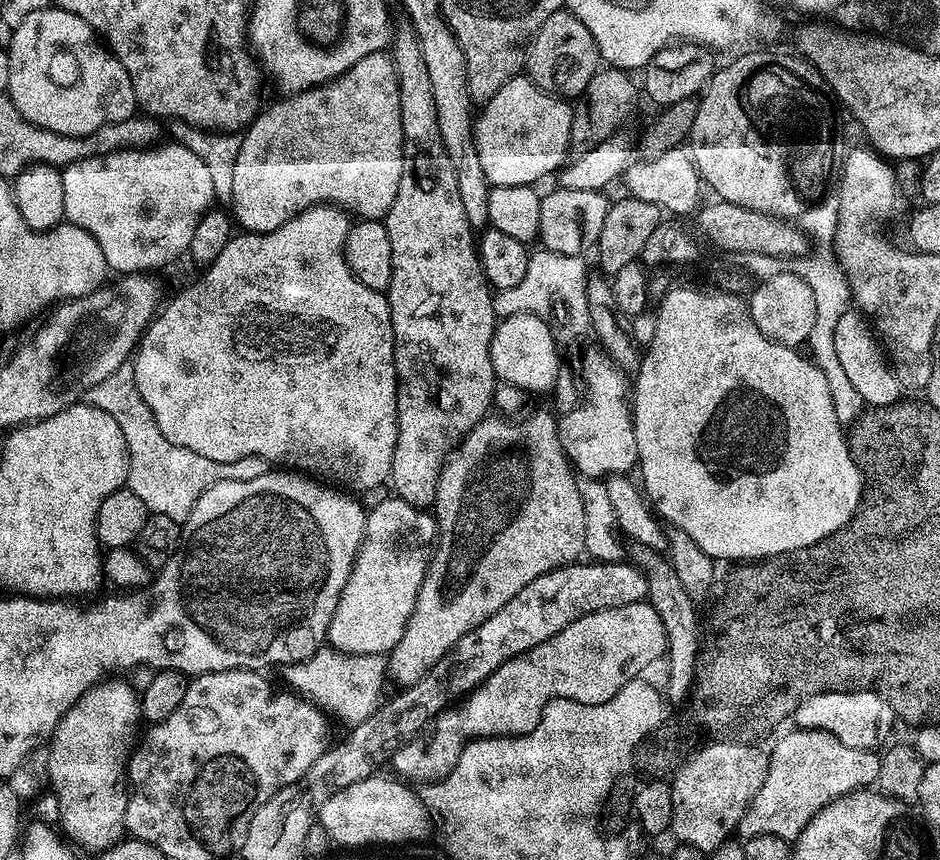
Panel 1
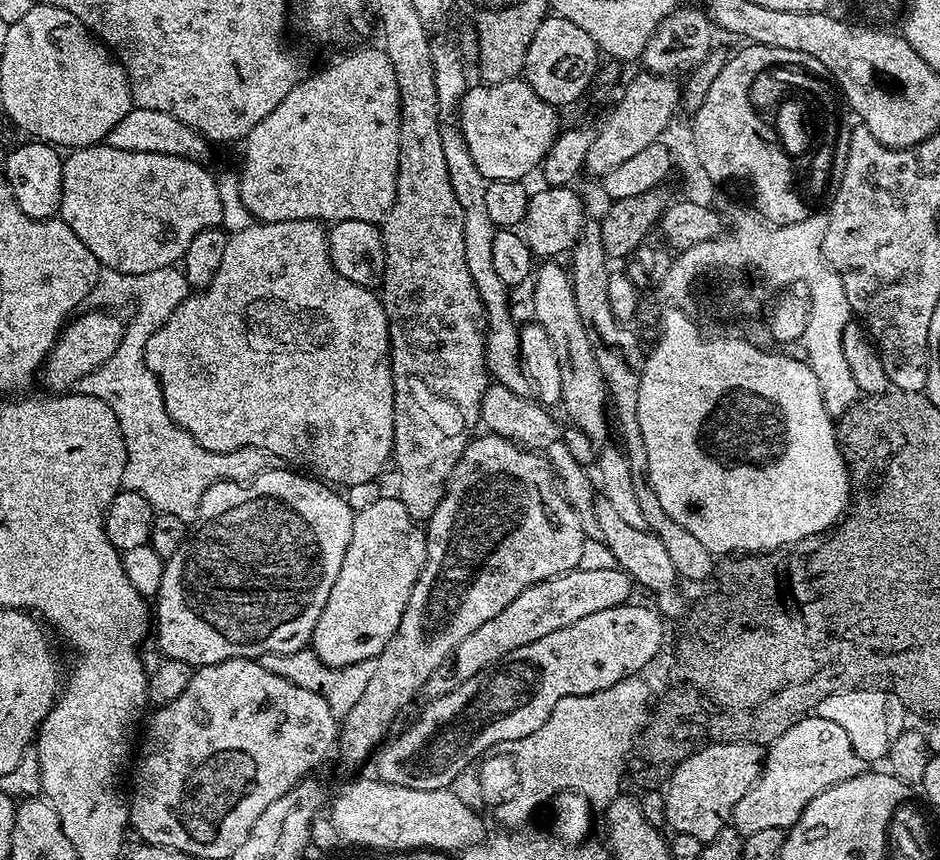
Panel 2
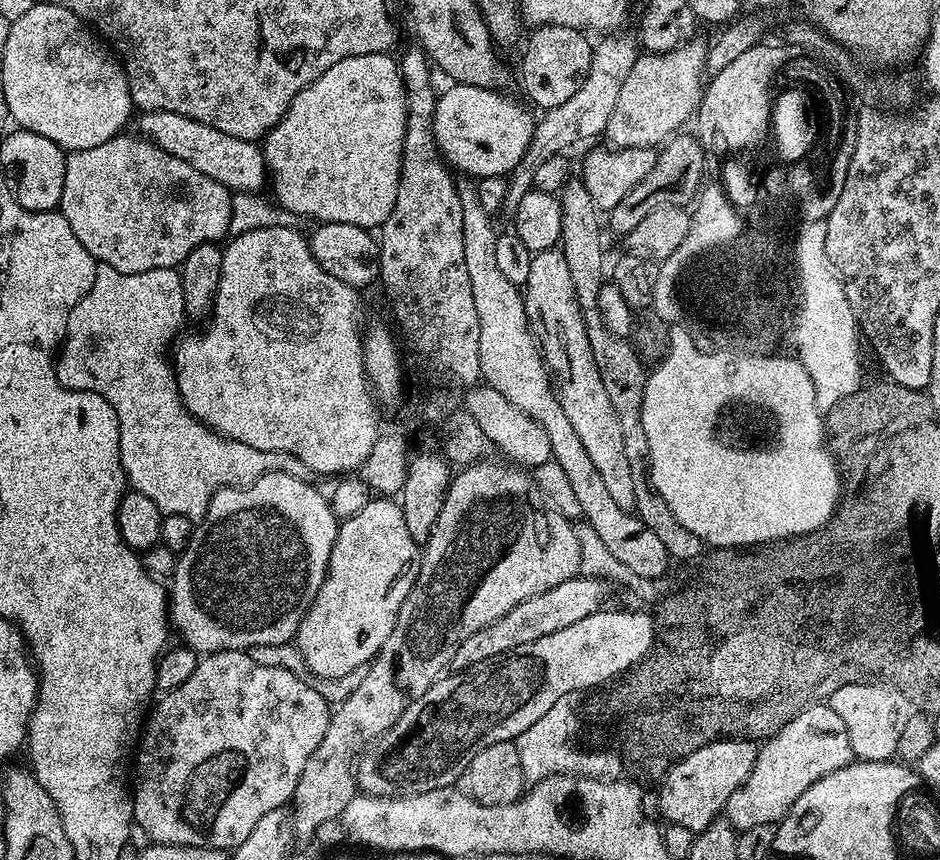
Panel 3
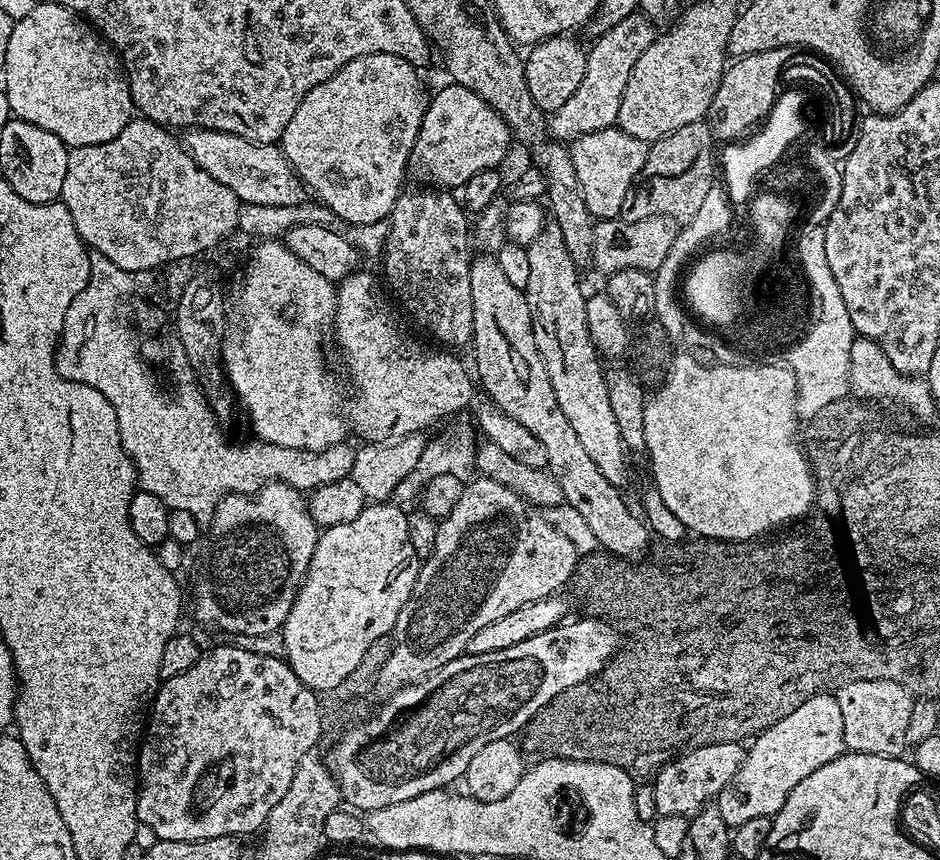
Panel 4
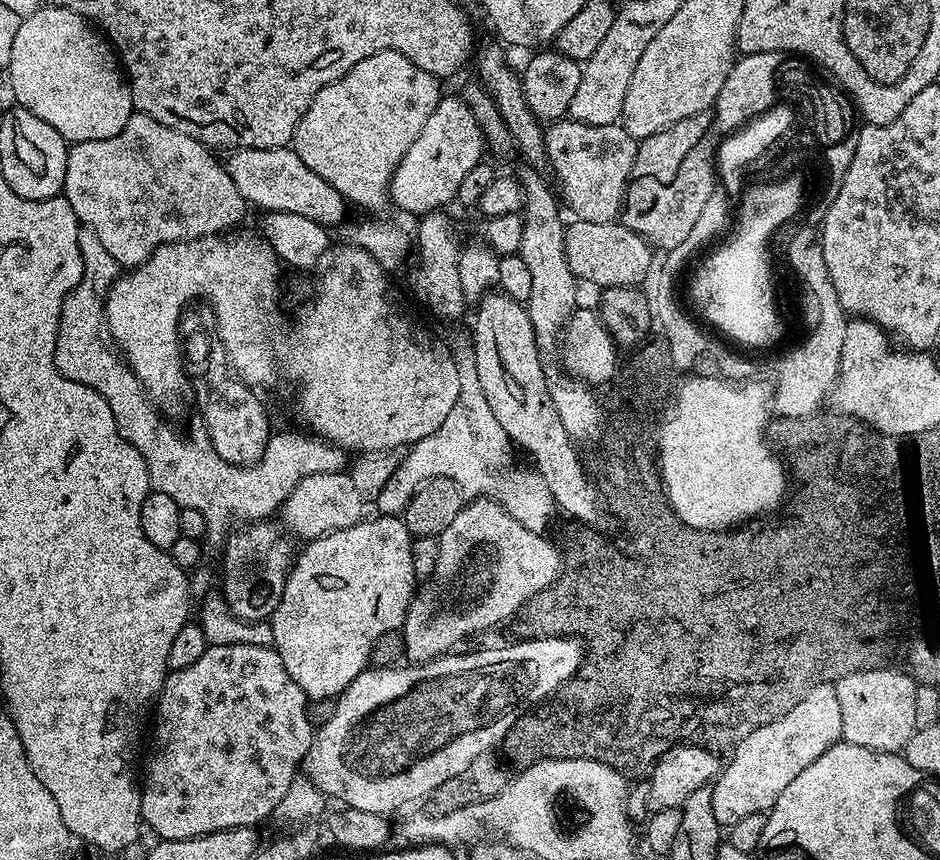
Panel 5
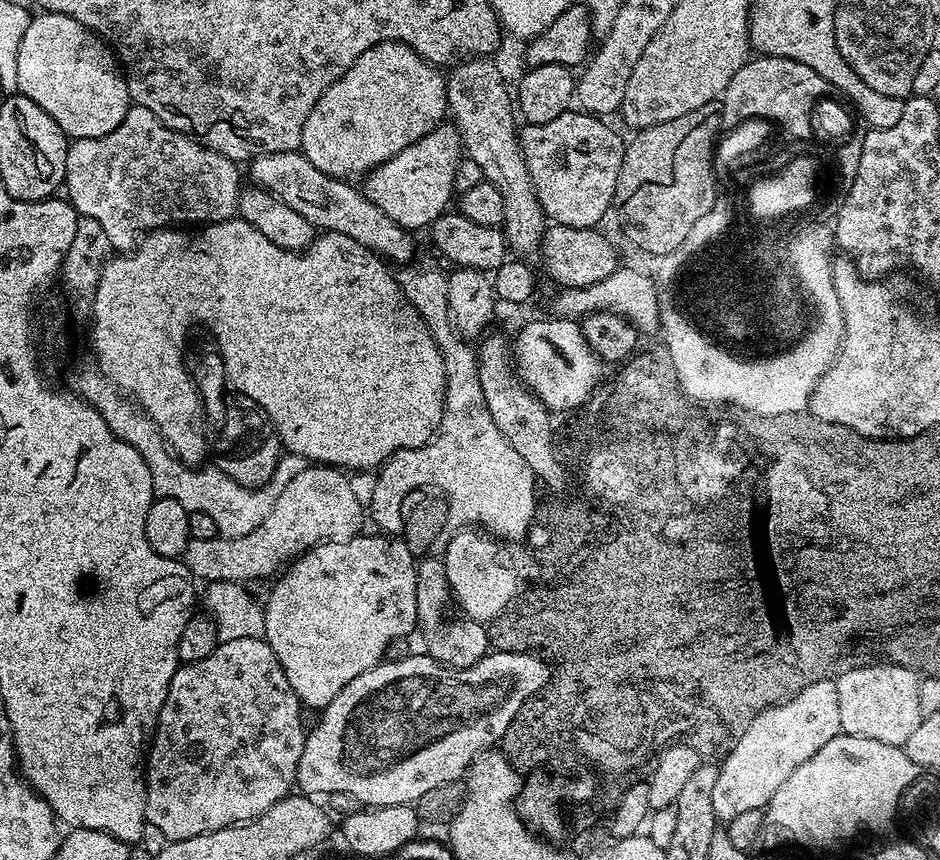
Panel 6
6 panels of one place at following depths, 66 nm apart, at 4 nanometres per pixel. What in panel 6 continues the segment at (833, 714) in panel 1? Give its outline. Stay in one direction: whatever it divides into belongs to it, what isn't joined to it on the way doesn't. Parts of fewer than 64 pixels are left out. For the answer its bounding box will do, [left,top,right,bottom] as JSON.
[835,664,921,746]

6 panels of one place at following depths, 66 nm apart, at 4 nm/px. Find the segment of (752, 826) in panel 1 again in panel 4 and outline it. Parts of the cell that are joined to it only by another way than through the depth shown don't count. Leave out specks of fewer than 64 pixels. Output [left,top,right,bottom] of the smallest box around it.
[714,694,846,829]

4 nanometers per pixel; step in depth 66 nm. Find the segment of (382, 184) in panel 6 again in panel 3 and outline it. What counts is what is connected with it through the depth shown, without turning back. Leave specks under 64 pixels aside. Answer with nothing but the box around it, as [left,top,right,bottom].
[432,82,537,178]

